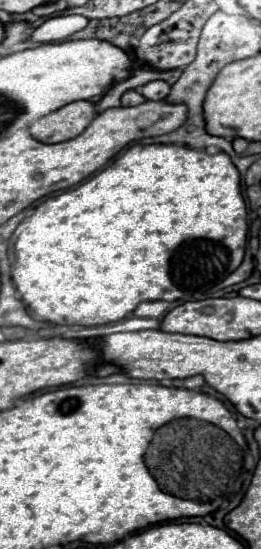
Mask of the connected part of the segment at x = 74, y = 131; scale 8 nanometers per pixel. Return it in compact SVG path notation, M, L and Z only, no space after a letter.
M78 101L34 121L28 131L34 139L48 145L56 145L78 137L92 123L94 115L94 103Z

